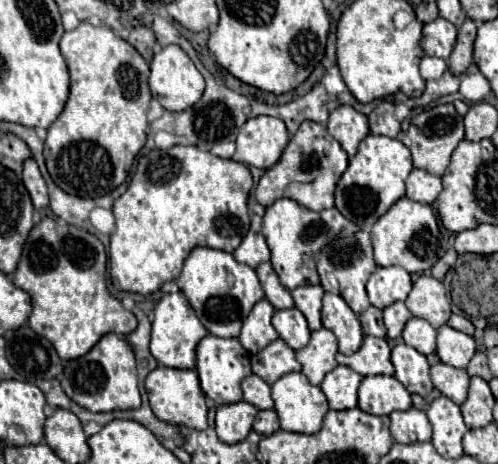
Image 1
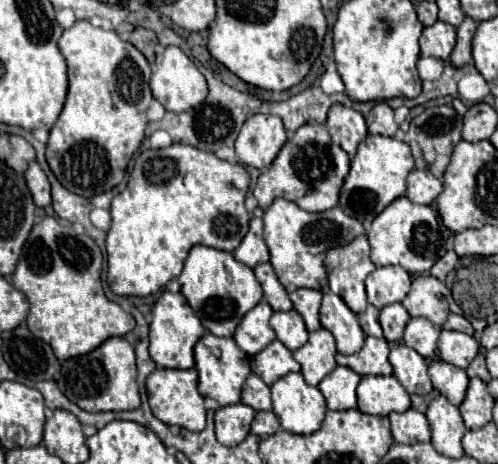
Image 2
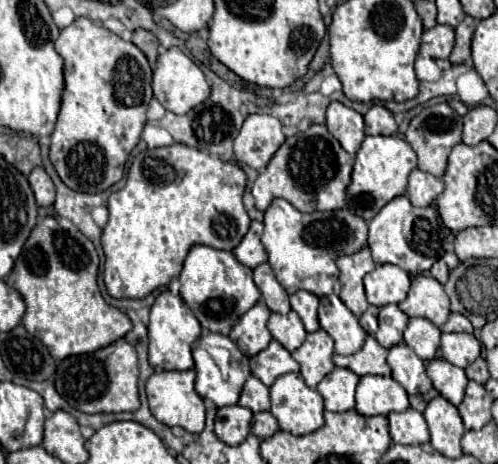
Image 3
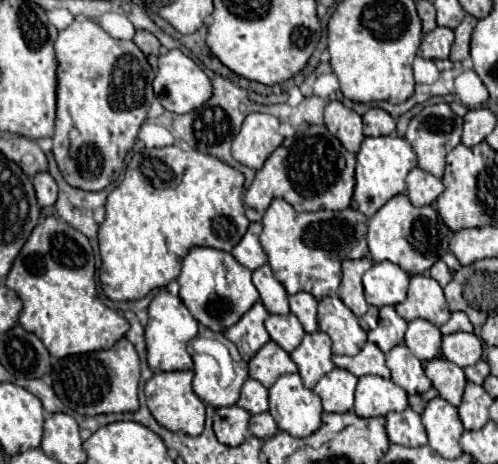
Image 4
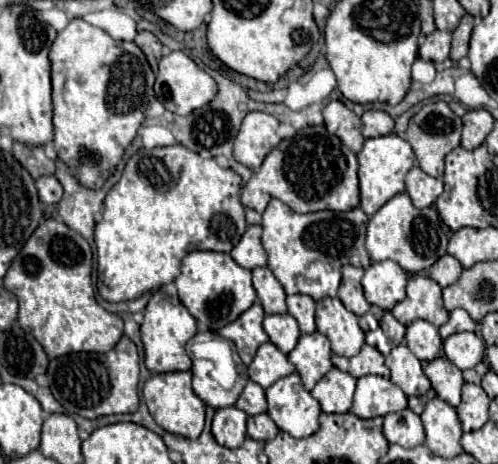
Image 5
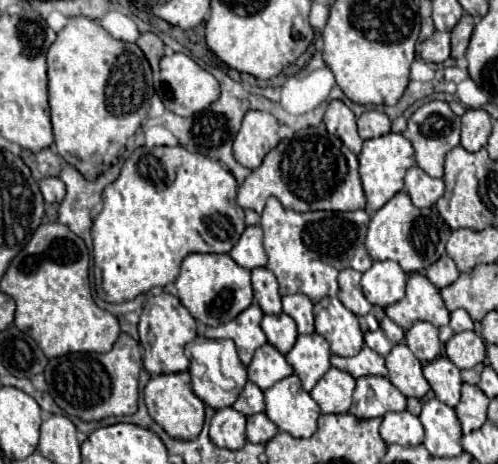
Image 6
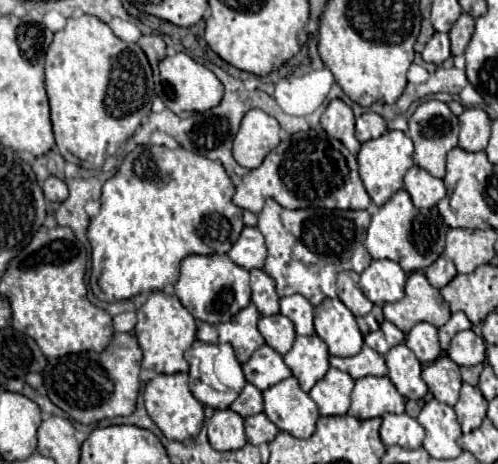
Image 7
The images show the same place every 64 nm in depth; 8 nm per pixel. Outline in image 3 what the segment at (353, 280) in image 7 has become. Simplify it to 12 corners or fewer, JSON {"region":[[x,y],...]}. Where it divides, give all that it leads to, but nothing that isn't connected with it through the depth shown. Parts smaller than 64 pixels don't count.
{"region":[[368,246],[336,258],[340,298],[356,316],[368,308],[362,280],[376,266]]}

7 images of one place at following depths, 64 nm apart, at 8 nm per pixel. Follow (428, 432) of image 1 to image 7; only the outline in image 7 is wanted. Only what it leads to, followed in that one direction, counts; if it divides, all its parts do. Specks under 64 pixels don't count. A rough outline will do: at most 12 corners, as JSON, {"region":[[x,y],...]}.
{"region":[[384,414],[386,446],[420,448],[424,428],[412,416]]}

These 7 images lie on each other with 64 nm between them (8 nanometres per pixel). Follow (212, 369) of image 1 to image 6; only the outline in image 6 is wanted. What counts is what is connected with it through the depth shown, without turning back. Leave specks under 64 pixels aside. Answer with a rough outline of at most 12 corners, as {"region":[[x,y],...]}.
{"region":[[192,358],[190,376],[196,396],[214,410],[232,406],[242,378],[232,390],[206,380],[206,366]]}

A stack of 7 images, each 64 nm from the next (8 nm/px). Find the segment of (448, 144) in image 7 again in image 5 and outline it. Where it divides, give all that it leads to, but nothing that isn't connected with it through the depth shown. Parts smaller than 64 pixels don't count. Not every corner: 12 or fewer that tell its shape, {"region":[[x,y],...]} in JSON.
{"region":[[446,102],[422,106],[402,138],[420,168],[442,178],[462,118]]}

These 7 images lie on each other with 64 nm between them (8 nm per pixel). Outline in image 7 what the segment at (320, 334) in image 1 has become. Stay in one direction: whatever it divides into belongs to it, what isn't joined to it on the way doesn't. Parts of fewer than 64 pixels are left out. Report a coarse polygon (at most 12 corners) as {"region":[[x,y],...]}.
{"region":[[296,336],[284,362],[310,388],[328,372],[320,336]]}

